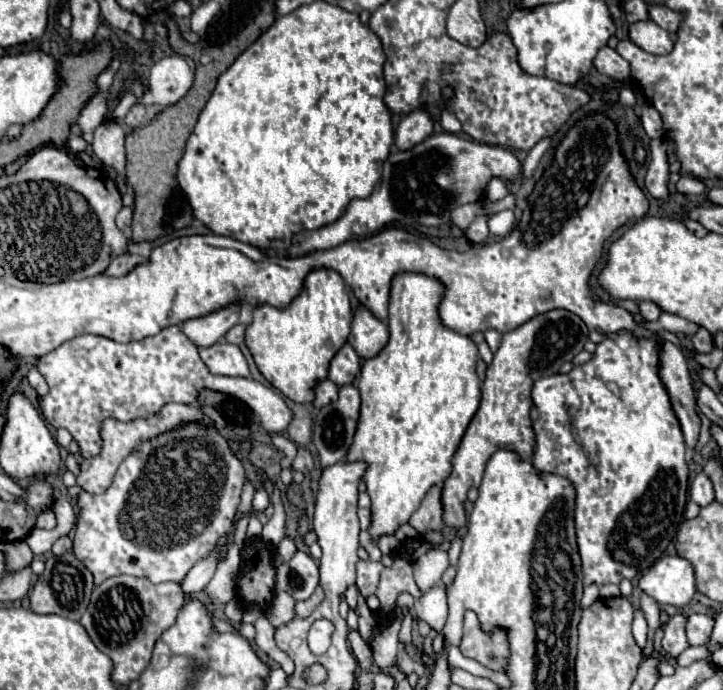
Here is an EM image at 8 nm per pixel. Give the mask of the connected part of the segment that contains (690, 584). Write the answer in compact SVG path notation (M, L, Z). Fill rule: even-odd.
M666 555L658 559L646 575L640 577L638 585L662 607L684 607L696 593L696 571L684 557Z

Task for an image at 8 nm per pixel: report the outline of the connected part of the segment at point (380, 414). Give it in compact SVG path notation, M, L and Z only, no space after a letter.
M400 273L392 281L390 291L390 341L372 359L362 365L358 391L362 395L362 409L354 441L346 453L346 461L366 463L364 483L372 501L372 523L368 533L378 543L384 535L394 535L400 525L408 523L412 513L422 503L430 487L442 485L452 473L452 457L480 405L480 383L476 375L478 347L470 337L446 329L438 319L438 303L444 287L420 273Z

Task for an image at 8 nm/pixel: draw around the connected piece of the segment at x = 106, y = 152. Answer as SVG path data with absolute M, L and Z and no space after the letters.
M110 119L98 125L98 129L94 131L94 141L92 141L94 155L120 175L124 175L124 169L126 169L124 137L126 137L124 127L116 119Z

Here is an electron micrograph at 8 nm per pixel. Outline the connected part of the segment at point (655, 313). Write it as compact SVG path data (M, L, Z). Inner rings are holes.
M638 303L638 307L640 307L640 313L642 313L642 317L646 319L646 321L658 321L658 317L660 317L660 307L658 305L654 305L654 303Z

